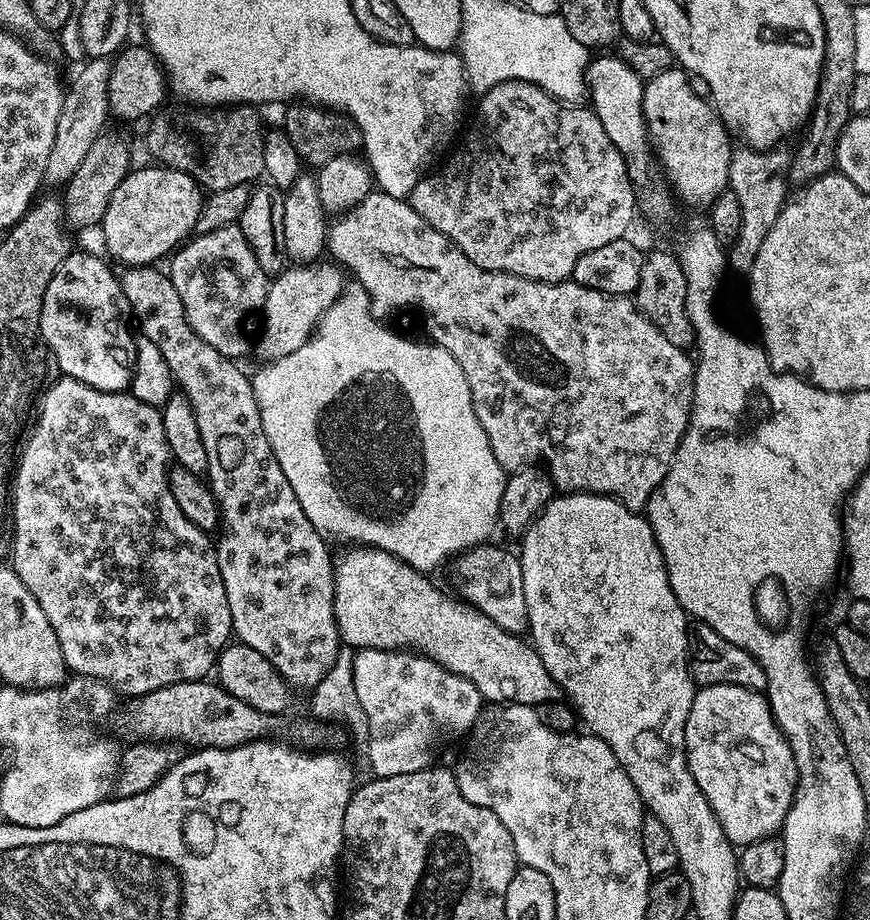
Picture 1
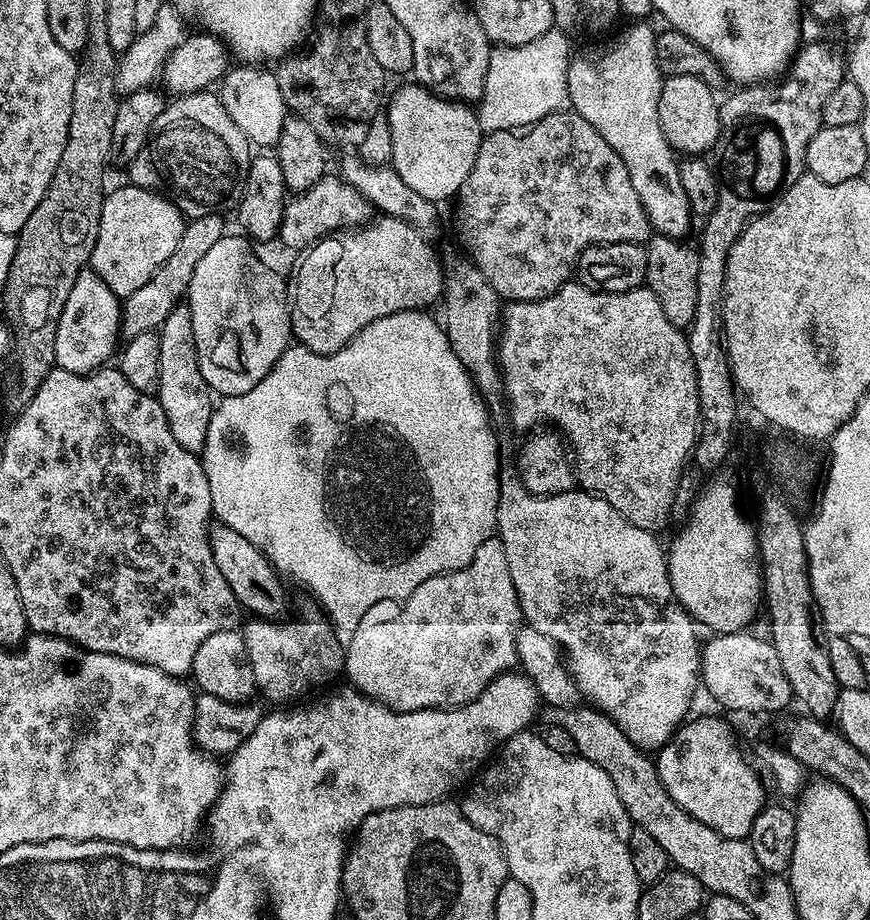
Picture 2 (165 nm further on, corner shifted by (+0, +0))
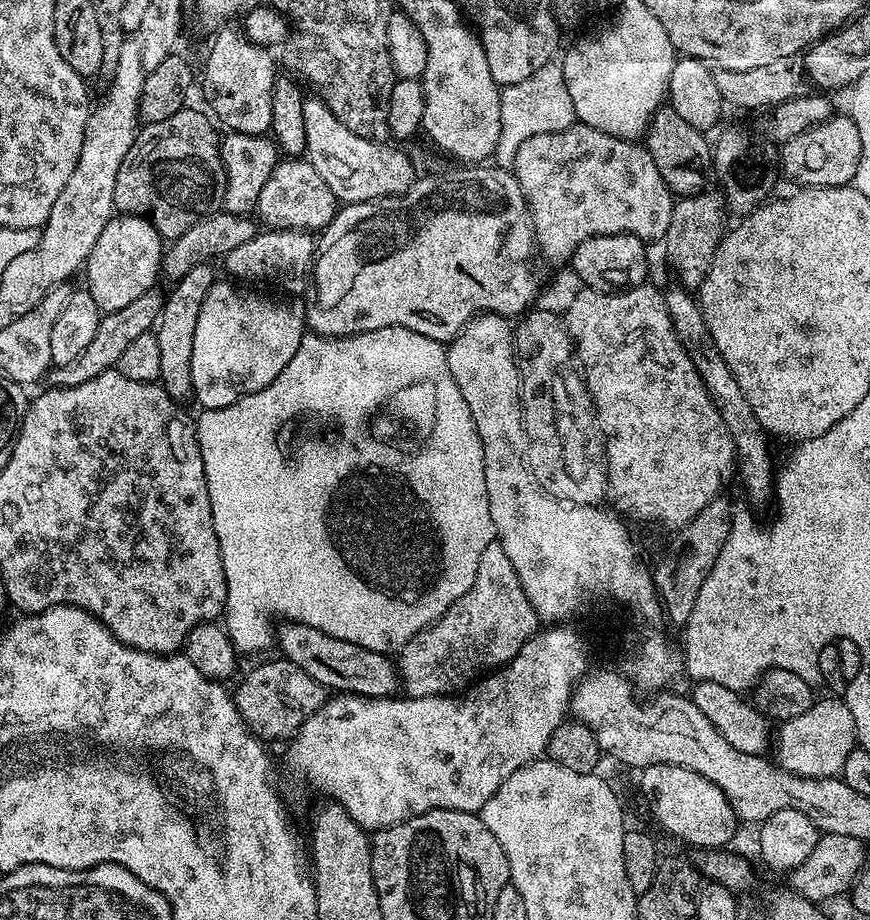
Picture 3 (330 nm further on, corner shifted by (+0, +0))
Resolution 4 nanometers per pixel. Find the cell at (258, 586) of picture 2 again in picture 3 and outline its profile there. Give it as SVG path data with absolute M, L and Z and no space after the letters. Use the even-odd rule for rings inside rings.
M284 622L281 625L274 636L278 648L280 644L279 655L306 670L306 674L310 674L310 678L314 678L325 690L353 696L391 697L401 691L400 673L391 655L346 642L342 638L334 638L305 624Z

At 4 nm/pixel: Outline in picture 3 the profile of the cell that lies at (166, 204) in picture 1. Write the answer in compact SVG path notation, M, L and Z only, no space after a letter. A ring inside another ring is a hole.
M131 214L115 215L102 230L84 267L84 275L88 278L86 290L101 313L120 310L151 291L156 276L159 277L163 255L164 240L147 218Z

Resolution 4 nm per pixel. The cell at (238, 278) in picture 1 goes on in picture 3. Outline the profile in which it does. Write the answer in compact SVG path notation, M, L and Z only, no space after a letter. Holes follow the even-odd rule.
M218 282L210 294L206 294L202 310L198 310L198 327L194 330L194 358L190 358L192 391L194 400L204 410L230 406L243 396L270 386L270 382L274 382L274 378L286 370L286 362L294 358L294 350L298 350L306 335L305 317L301 313L299 316L290 305L275 304L272 300L255 300L254 297L239 292L235 283L227 283Z

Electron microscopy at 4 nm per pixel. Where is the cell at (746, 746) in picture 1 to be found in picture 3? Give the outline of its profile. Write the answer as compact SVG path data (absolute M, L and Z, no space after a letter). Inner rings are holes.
M659 764L643 769L639 773L640 792L644 800L652 804L648 808L650 815L656 819L660 828L665 828L672 836L693 844L699 850L720 850L736 832L738 817L730 806L726 794L714 786L702 774L694 770L686 770L686 766Z

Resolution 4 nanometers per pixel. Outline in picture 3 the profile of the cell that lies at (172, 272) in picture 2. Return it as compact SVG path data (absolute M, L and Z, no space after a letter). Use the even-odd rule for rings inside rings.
M151 291L146 292L120 310L103 313L98 322L98 330L92 341L86 346L86 350L82 350L82 354L78 354L78 358L74 358L74 362L66 362L53 367L50 372L51 383L58 388L69 388L70 386L78 386L82 382L90 382L90 378L98 378L98 374L103 372L113 371L118 358L122 358L123 352L140 335L155 329L156 322L160 319L162 300L159 295L157 297L154 295Z

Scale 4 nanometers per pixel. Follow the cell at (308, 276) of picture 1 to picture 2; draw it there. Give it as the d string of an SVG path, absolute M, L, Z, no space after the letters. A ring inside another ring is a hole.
M377 215L367 226L361 227L353 236L344 236L341 240L337 238L325 238L317 240L311 248L303 253L304 256L300 260L300 265L296 268L296 281L290 284L290 307L292 310L292 335L295 343L302 348L308 348L312 352L317 352L323 356L334 354L338 350L342 350L345 346L357 336L366 326L370 326L370 322L374 322L378 318L386 318L390 314L398 314L399 312L415 312L417 310L431 309L431 304L441 299L444 295L444 286L446 281L446 268L442 263L442 256L436 253L436 248L427 240L425 233L421 229L407 224L404 220L399 220L393 216Z

